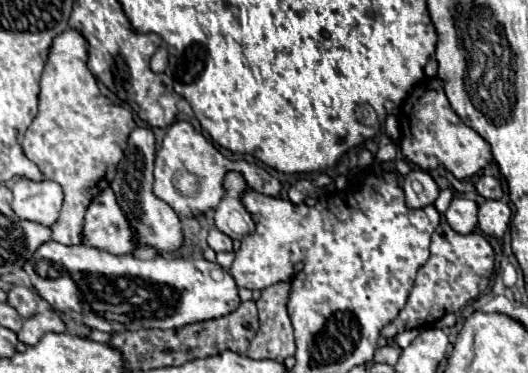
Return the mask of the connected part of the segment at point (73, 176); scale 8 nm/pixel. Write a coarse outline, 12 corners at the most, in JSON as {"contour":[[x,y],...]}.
{"contour":[[87,41],[51,43],[23,151],[63,187],[49,227],[83,243],[135,129],[101,95]]}

